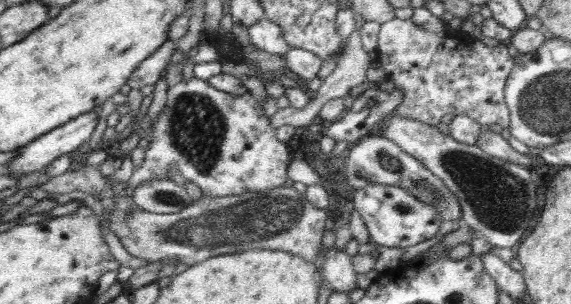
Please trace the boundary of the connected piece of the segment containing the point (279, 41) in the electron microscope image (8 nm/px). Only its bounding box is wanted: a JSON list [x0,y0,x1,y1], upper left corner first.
[247,17,289,54]

